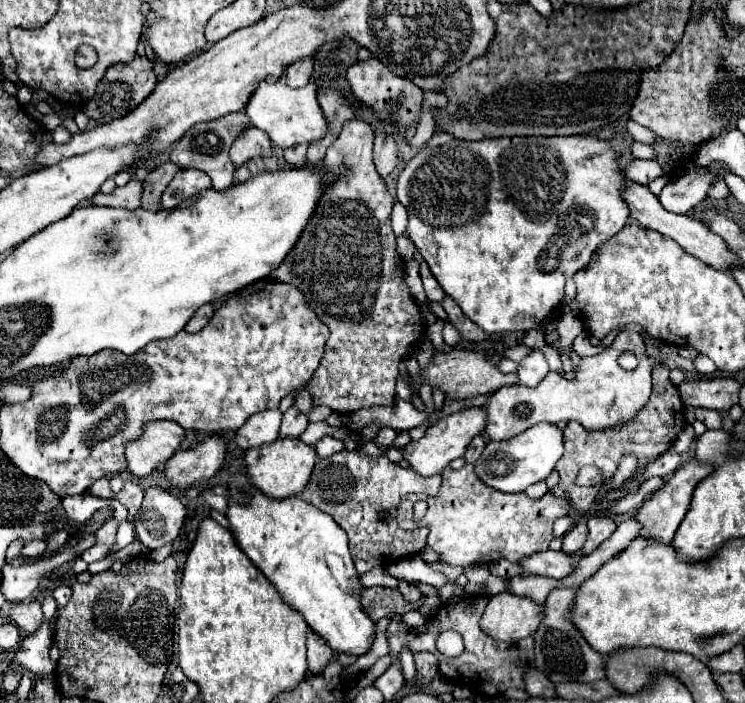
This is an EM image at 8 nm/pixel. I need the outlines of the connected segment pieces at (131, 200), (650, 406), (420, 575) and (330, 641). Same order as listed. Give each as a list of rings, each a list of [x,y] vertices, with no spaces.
[[[131,179],[125,187],[117,187],[113,193],[103,195],[97,193],[91,203],[95,205],[109,205],[109,207],[125,207],[125,209],[137,209],[141,207],[141,195],[143,195],[143,181]]]
[[[657,363],[653,367],[653,393],[651,393],[647,405],[629,423],[621,423],[621,425],[609,427],[605,431],[587,431],[577,421],[567,423],[567,427],[563,429],[565,453],[563,453],[561,461],[557,463],[557,473],[561,475],[559,487],[563,487],[567,491],[567,497],[571,499],[571,503],[577,509],[589,511],[589,505],[595,503],[599,489],[597,487],[577,487],[573,481],[575,481],[579,469],[583,465],[595,465],[601,469],[603,479],[609,481],[613,477],[613,473],[617,471],[621,457],[635,455],[637,457],[637,471],[635,473],[643,473],[645,467],[649,463],[653,463],[659,455],[663,455],[673,445],[677,435],[683,431],[683,427],[685,427],[685,411],[683,409],[685,407],[681,403],[679,391],[669,379],[669,367],[665,363]]]
[[[411,555],[411,557],[405,557],[397,563],[393,563],[389,569],[387,569],[393,577],[403,577],[407,581],[421,581],[421,583],[427,583],[427,585],[433,585],[433,587],[443,587],[445,585],[445,575],[431,569],[427,563],[421,561],[419,555]]]
[[[245,473],[229,479],[227,519],[243,553],[263,571],[281,599],[303,615],[305,623],[335,653],[365,655],[375,641],[375,621],[363,611],[363,583],[355,571],[347,535],[333,517],[317,511],[299,497],[273,501],[249,481]]]

